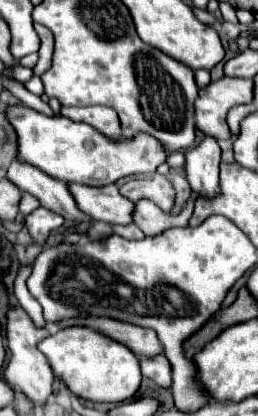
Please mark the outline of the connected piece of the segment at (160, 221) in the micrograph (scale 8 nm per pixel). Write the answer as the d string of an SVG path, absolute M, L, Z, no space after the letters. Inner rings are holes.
M191 192L191 196L184 205L180 215L170 215L160 211L160 207L156 203L150 203L148 199L142 199L138 203L134 203L134 223L146 233L146 235L158 235L158 231L166 231L168 227L186 227L188 219L192 216L194 209L194 201L198 198L198 194Z

